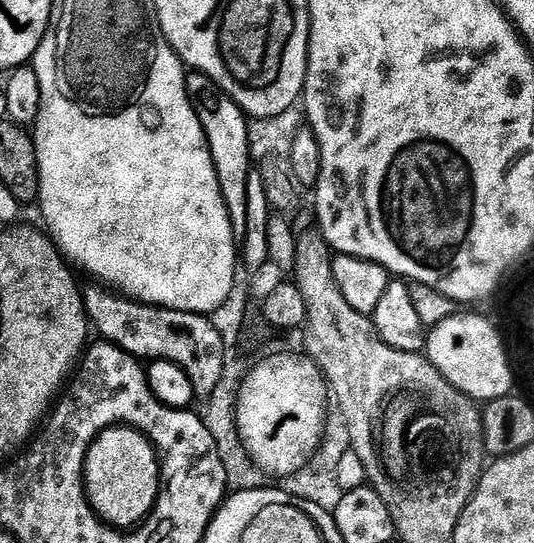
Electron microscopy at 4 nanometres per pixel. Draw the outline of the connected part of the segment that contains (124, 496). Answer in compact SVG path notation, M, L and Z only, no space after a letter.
M111 420L95 430L83 454L89 456L89 462L81 462L79 482L83 488L91 488L99 510L119 524L131 524L141 518L155 496L155 464L157 460L165 462L157 436L131 420Z

